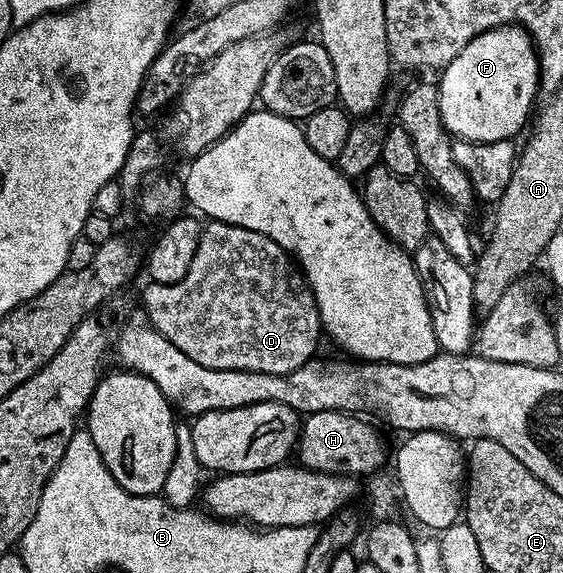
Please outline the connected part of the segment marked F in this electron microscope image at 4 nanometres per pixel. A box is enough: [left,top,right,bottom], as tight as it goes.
[436,26,540,142]

